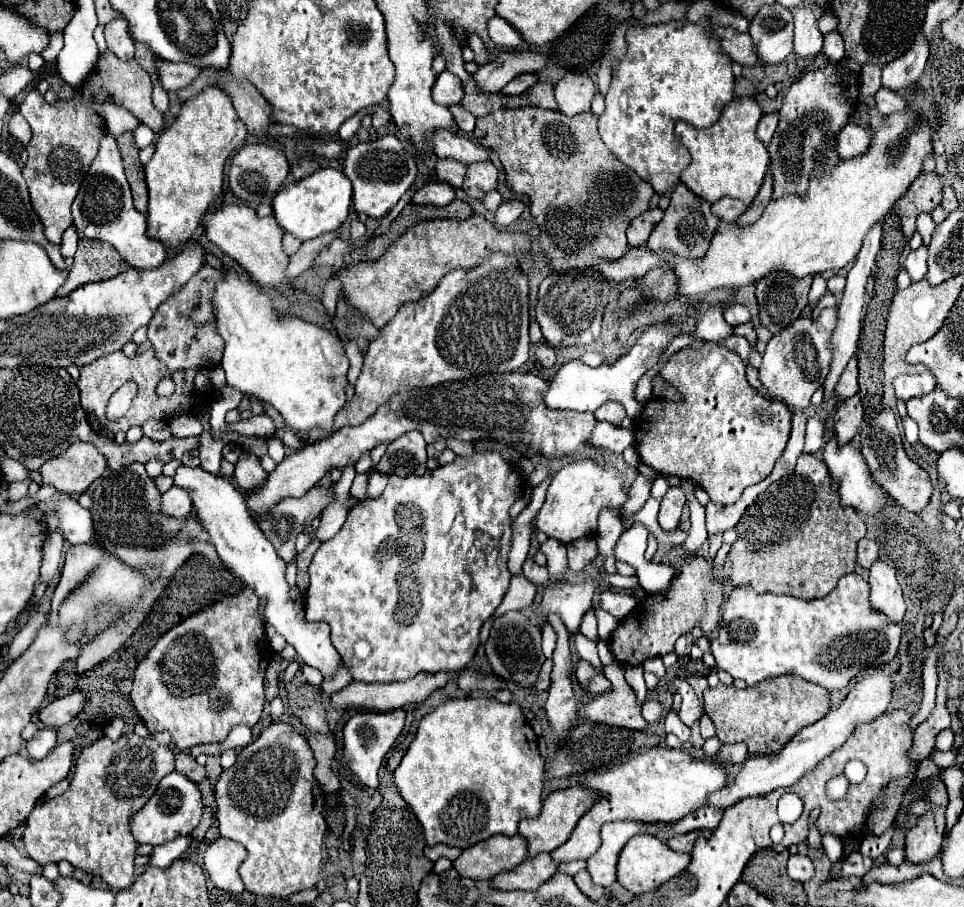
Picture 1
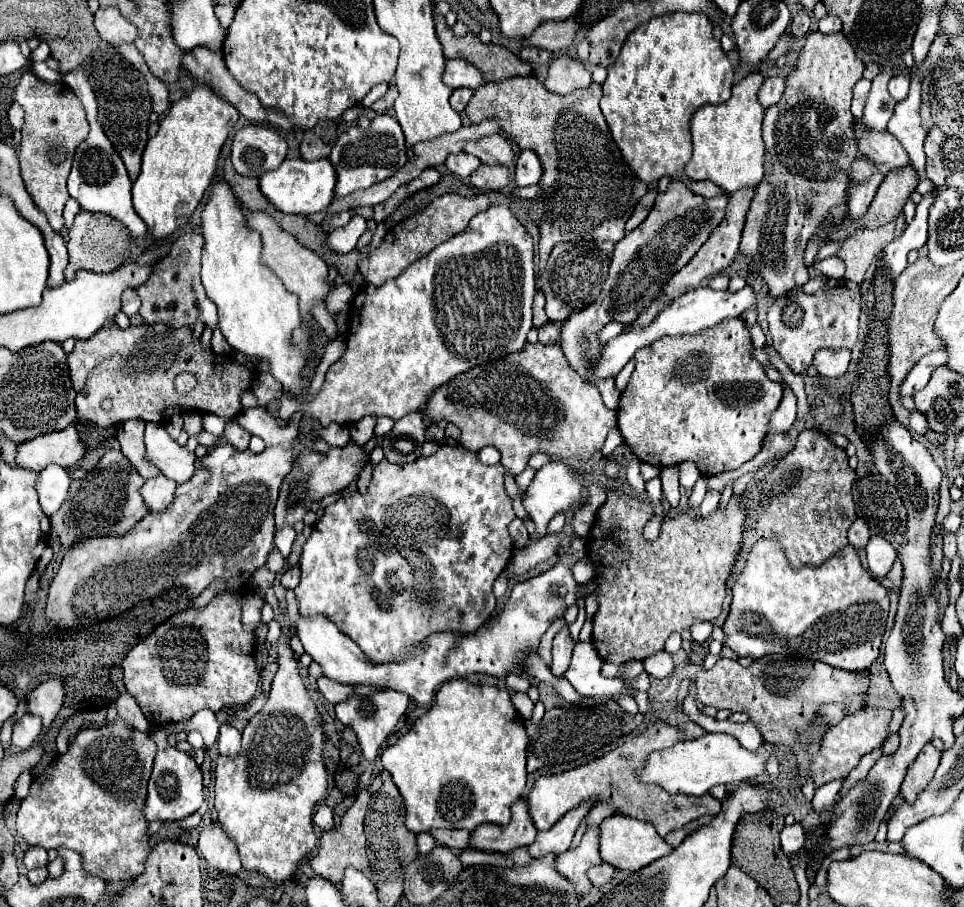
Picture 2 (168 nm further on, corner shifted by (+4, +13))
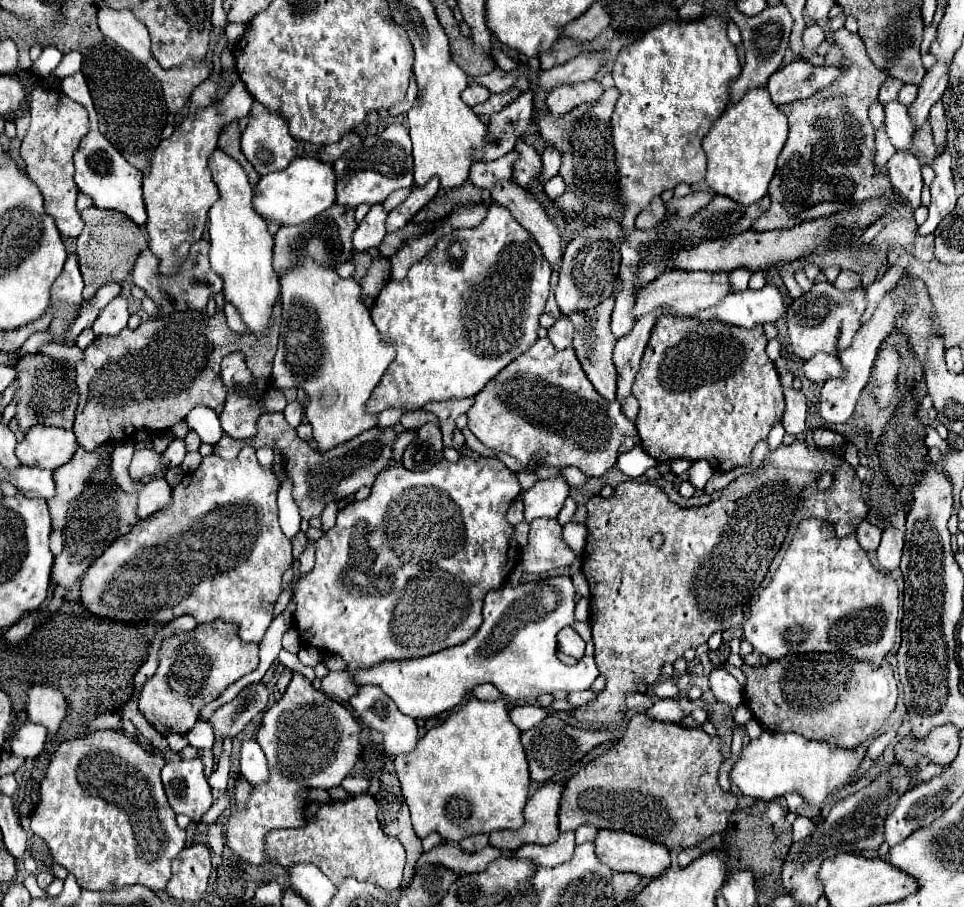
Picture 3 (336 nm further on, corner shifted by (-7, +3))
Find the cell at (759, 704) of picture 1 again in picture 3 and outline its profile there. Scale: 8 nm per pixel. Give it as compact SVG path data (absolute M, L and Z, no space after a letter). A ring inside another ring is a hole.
M810 654L810 656L786 656L782 658L782 662L770 662L766 666L760 666L760 668L752 668L752 666L742 666L742 672L746 676L746 684L744 684L744 702L746 706L752 710L754 718L770 732L796 732L808 740L820 740L820 742L830 742L830 746L834 750L840 750L840 748L854 748L858 746L862 740L866 740L868 736L872 736L874 732L878 732L884 722L888 720L888 716L892 714L894 706L896 706L896 696L898 696L898 690L896 690L896 678L894 678L894 672L890 668L888 662L884 662L880 668L874 668L870 666L870 662L854 662L852 658L838 658L838 656L832 656L832 654Z

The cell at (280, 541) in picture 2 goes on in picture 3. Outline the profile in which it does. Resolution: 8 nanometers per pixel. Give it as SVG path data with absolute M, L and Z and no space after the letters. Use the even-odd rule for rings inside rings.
M286 476L284 478L284 484L278 492L278 516L280 516L280 528L282 532L286 534L288 540L294 540L300 532L300 522L302 522L302 516L298 512L298 506L296 502L292 500L292 478Z

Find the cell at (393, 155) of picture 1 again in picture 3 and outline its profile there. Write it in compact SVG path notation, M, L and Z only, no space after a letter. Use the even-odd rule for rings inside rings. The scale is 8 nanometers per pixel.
M390 124L380 136L366 136L362 142L342 158L334 162L336 172L336 204L356 208L360 204L378 204L398 188L414 186L414 162L412 162L412 142L406 126Z

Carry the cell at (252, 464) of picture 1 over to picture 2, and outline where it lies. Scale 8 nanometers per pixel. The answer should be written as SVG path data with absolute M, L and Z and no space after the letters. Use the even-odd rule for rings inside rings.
M235 418L229 420L229 426L223 430L223 436L227 442L231 442L239 450L245 450L249 446L249 438L251 438L251 434L245 428L241 428Z

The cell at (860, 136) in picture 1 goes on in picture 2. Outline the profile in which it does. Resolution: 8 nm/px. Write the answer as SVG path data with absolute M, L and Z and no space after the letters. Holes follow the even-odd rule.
M859 122L855 124L855 132L859 152L867 154L875 164L885 166L887 170L899 170L909 164L907 152L903 152L899 140L895 140L895 136L891 136L889 132L867 132L867 128Z

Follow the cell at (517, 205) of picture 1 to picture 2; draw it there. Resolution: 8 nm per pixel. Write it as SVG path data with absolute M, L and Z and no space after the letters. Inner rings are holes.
M523 150L519 160L517 160L517 186L531 186L537 184L541 180L543 168L541 168L541 160L535 152L531 150Z

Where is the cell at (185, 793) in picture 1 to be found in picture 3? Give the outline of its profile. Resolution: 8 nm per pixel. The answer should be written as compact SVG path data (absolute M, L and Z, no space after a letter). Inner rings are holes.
M172 758L162 768L162 782L174 814L184 814L198 822L212 806L212 788L204 776L200 758Z

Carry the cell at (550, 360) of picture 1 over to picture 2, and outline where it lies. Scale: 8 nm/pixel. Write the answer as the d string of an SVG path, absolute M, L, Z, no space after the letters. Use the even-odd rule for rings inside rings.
M547 322L539 328L539 342L541 344L553 344L553 342L557 342L557 338L559 338L559 324Z

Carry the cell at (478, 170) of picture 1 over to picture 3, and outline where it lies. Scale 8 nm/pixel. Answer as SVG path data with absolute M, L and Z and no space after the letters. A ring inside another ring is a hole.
M502 180L490 190L496 204L508 208L512 216L532 234L538 242L544 258L552 270L560 270L562 264L562 236L554 222L546 216L544 206L514 180Z

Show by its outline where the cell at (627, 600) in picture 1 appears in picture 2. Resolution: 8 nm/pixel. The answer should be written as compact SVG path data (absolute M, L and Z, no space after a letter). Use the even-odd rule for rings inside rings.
M583 558L583 560L575 562L575 566L571 568L571 572L573 572L573 578L575 578L581 586L587 584L587 582L591 582L591 580L595 578L595 570L593 570L593 564L591 564L589 558Z

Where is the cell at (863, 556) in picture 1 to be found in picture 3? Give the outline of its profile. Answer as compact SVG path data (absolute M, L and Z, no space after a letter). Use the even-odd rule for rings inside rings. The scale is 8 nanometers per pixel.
M862 522L856 530L856 538L858 538L858 544L866 550L866 552L874 552L880 544L880 536L882 536L882 530L870 522Z

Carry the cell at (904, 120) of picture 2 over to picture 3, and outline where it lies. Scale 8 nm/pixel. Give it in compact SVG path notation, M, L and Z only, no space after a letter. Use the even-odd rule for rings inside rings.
M894 100L884 106L884 112L886 112L886 132L890 136L890 142L900 150L916 152L914 148L916 128L910 120L907 108L898 100Z

